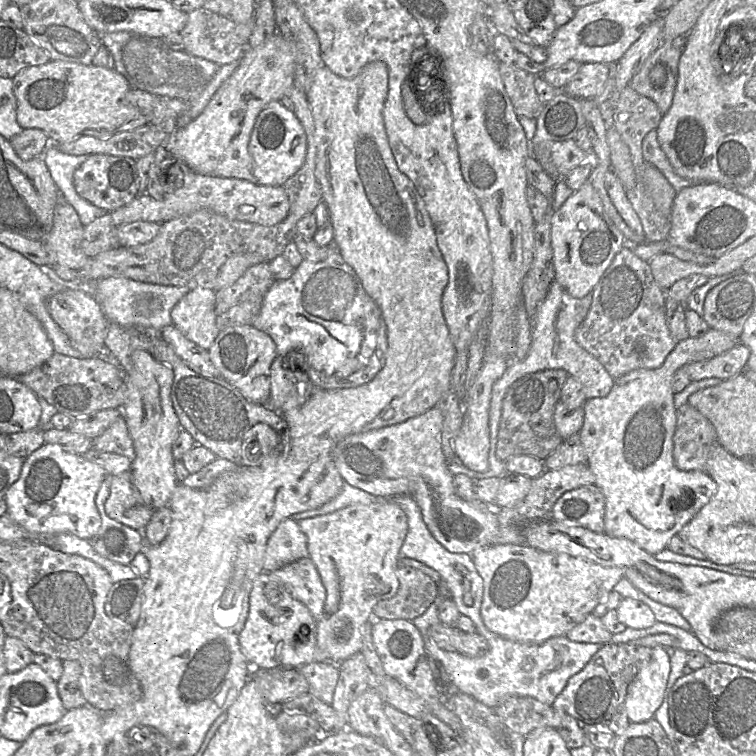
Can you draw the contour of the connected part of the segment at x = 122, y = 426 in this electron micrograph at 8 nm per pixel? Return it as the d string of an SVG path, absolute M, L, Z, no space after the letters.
M120 416L101 436L93 440L93 449L135 458L135 450L126 421Z

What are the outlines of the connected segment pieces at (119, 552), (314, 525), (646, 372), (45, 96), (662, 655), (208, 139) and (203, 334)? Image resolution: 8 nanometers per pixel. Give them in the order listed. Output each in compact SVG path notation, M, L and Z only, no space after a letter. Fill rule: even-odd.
M106 476L96 495L101 526L90 543L100 556L130 566L134 557L143 550L145 540L142 532L111 519L106 514L104 505L109 496L111 477Z
M387 500L387 502L378 502L378 503L371 503L371 504L360 504L360 503L357 503L357 504L352 504L352 505L349 505L345 508L342 508L342 509L339 509L339 510L336 510L332 513L329 513L329 514L324 514L324 515L320 515L320 516L316 516L316 517L313 517L313 518L306 518L306 519L302 519L300 521L297 521L298 522L298 525L300 526L301 530L304 532L304 534L306 535L307 537L307 547L308 547L308 553L309 553L309 556L310 559L314 562L318 572L319 572L319 575L321 577L321 580L323 582L323 585L326 589L326 600L325 600L325 605L324 605L324 616L320 619L317 619L317 645L318 647L323 651L323 652L326 652L327 656L329 657L329 660L330 661L317 661L317 662L333 662L333 663L340 663L342 662L343 660L351 657L352 655L354 654L357 654L359 652L361 652L361 646L362 646L362 635L363 635L363 628L365 627L365 625L371 621L371 618L373 617L373 609L374 607L377 605L378 602L382 601L382 600L388 600L390 598L392 598L398 591L398 588L399 588L399 581L398 581L398 578L396 576L396 570L397 568L400 566L400 549L401 549L401 546L404 542L404 539L406 537L406 534L407 534L407 531L408 531L408 521L407 521L407 516L405 514L405 512L401 509L401 507L395 503L395 502L392 502L392 500Z
M709 328L701 337L687 338L675 344L664 363L656 369L632 370L618 379L605 397L589 398L583 403L584 422L579 431L587 455L587 465L594 474L595 485L605 496L604 533L633 541L651 555L667 548L667 544L715 495L715 481L703 471L682 471L673 460L673 435L676 408L672 379L681 367L719 356L732 349L738 339Z
M51 60L43 65L21 70L12 78L16 98L16 118L22 129L37 128L49 137L51 144L60 144L84 136L87 130L118 132L122 125L138 117L138 109L127 100L131 89L128 81L114 69Z
M652 648L649 661L630 683L625 711L632 723L654 718L656 710L667 699L667 682L671 670L670 654L665 648Z
M277 32L264 44L247 50L236 65L234 72L218 88L198 117L176 131L172 156L184 162L193 172L224 178L236 178L256 183L253 161L248 152L248 143L255 120L267 104L280 101L294 86L296 61L294 47Z
M200 287L190 289L170 312L172 324L182 335L207 350L220 332L216 324L215 292Z

